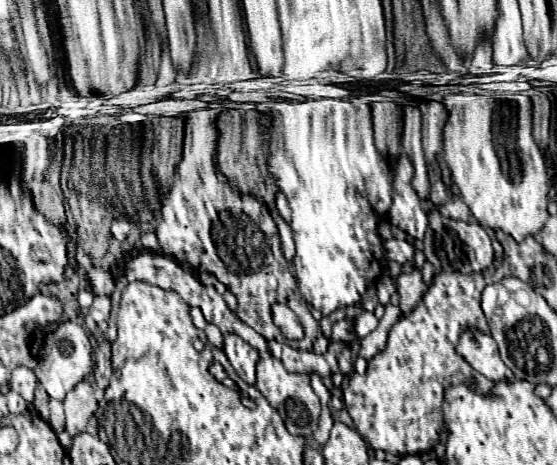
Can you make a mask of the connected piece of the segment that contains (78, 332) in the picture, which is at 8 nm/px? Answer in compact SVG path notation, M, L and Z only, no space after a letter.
M63 322L43 344L43 350L39 356L39 368L37 368L37 376L41 384L45 386L51 398L63 400L65 394L77 382L81 382L91 370L93 370L93 358L91 358L91 342L87 332L79 324Z

